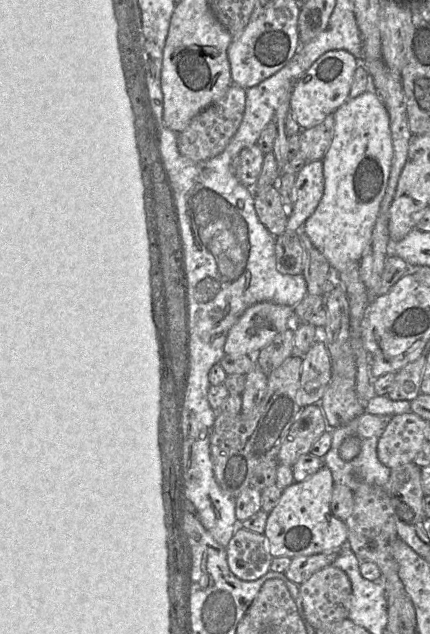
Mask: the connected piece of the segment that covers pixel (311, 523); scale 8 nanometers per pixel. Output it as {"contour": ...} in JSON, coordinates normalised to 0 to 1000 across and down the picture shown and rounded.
{"contour":[[[756,732],[726,751],[684,760],[658,773],[647,795],[623,811],[614,838],[635,879],[684,880],[740,872],[791,872],[807,860],[805,825],[781,817],[767,804],[777,768],[770,741]]]}

